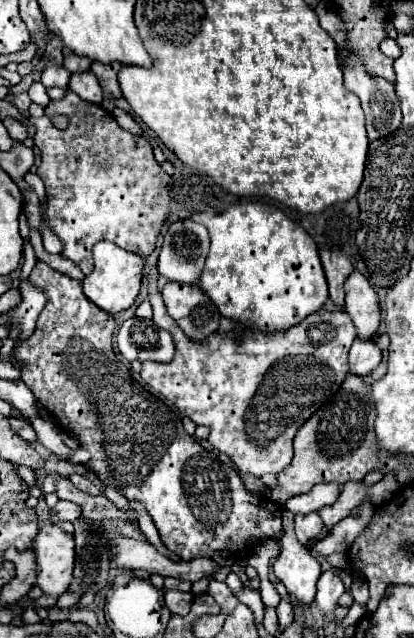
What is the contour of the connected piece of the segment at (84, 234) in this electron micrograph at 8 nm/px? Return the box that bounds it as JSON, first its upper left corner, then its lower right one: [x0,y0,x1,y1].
[30,91,168,275]

